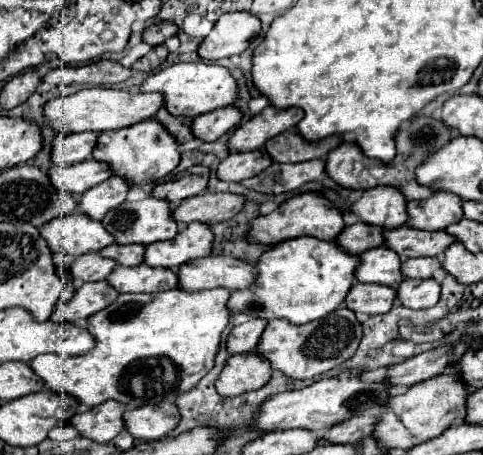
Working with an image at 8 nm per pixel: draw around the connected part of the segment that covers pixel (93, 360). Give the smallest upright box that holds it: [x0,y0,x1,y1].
[29,288,229,408]

